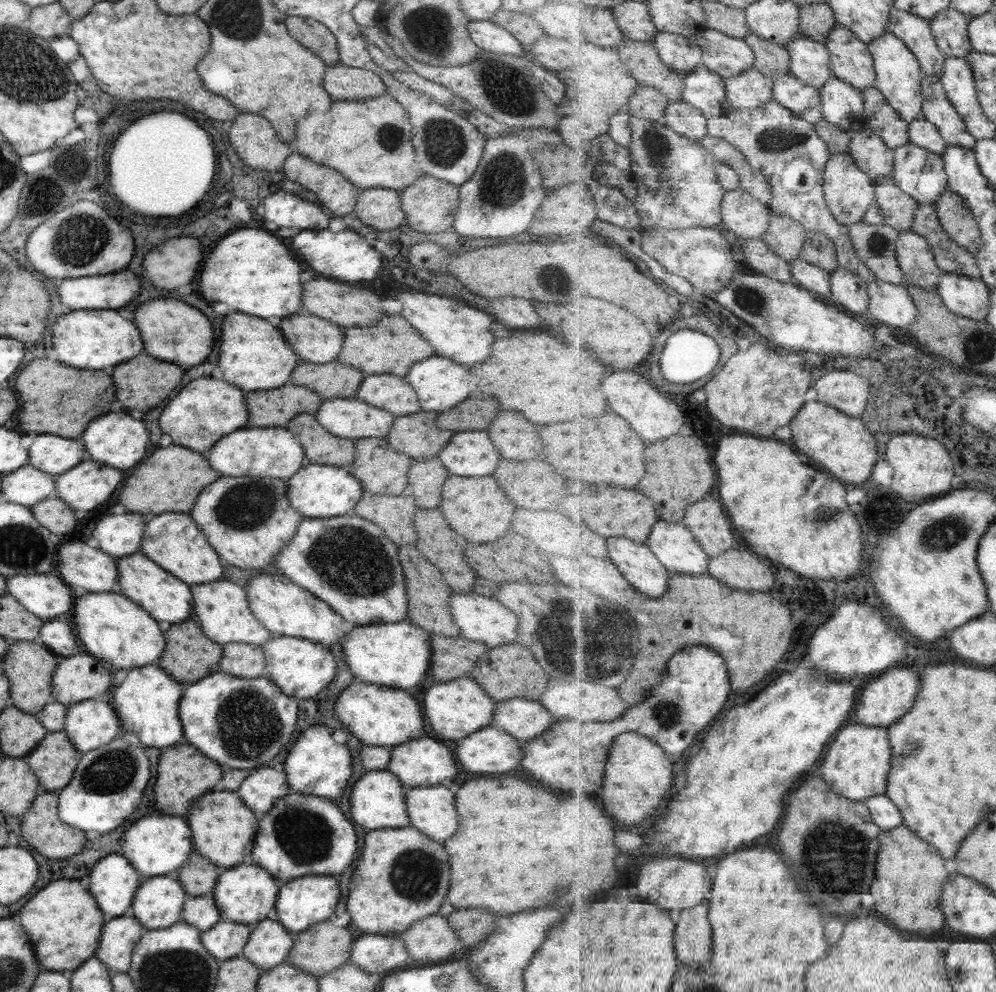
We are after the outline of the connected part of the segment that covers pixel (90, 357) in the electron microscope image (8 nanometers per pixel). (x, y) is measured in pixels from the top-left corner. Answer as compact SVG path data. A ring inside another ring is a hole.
M77 310L63 314L51 326L51 344L57 354L57 360L71 368L87 368L87 370L101 370L105 366L115 366L133 358L141 350L141 340L137 328L123 320L113 310L91 312L91 310Z

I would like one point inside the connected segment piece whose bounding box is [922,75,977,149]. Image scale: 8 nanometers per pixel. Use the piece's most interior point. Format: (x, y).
(938, 108)

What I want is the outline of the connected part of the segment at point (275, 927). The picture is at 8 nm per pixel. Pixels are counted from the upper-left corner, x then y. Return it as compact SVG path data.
M265 918L249 933L241 956L262 971L284 964L294 936L289 936L279 921Z

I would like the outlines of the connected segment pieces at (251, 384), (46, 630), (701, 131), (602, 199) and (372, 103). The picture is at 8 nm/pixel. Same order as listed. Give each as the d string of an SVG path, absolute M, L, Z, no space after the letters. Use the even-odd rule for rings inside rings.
M227 314L221 322L219 342L217 364L221 366L219 370L223 372L223 380L245 392L283 386L287 376L291 374L291 368L295 366L295 354L287 348L279 330L253 316Z
M57 620L44 621L40 626L36 641L60 658L79 652L74 631L69 628L69 624L63 624Z
M671 101L666 110L666 122L669 128L683 136L698 141L708 134L708 118L692 104L681 101Z
M597 189L598 197L596 207L600 210L600 217L607 222L611 222L624 229L638 229L642 218L635 209L630 205L630 201L617 196L616 190Z
M386 93L361 101L334 101L331 112L325 116L311 116L311 120L305 120L301 128L309 140L293 140L291 152L299 152L315 164L339 170L357 188L369 186L399 192L413 186L423 175L410 141L412 126L408 114Z

